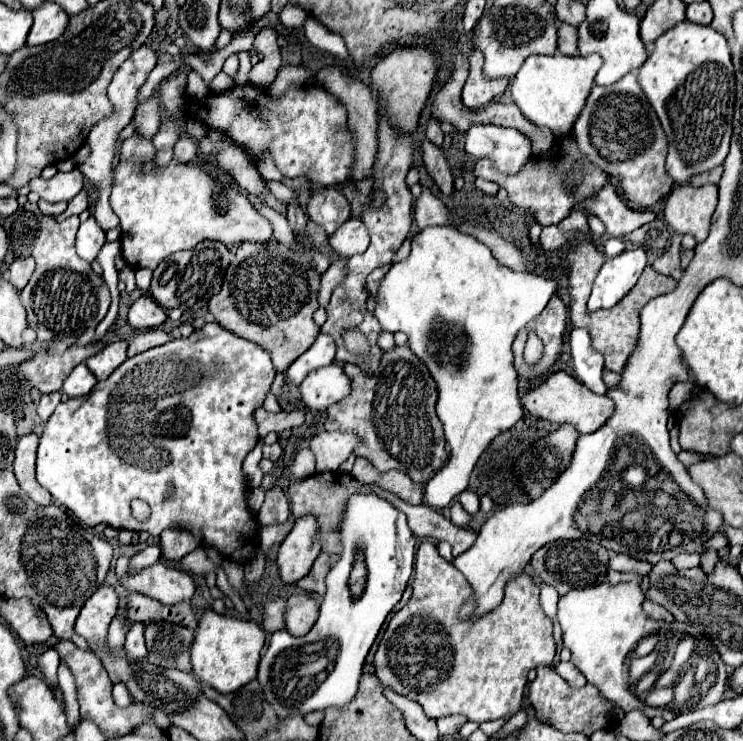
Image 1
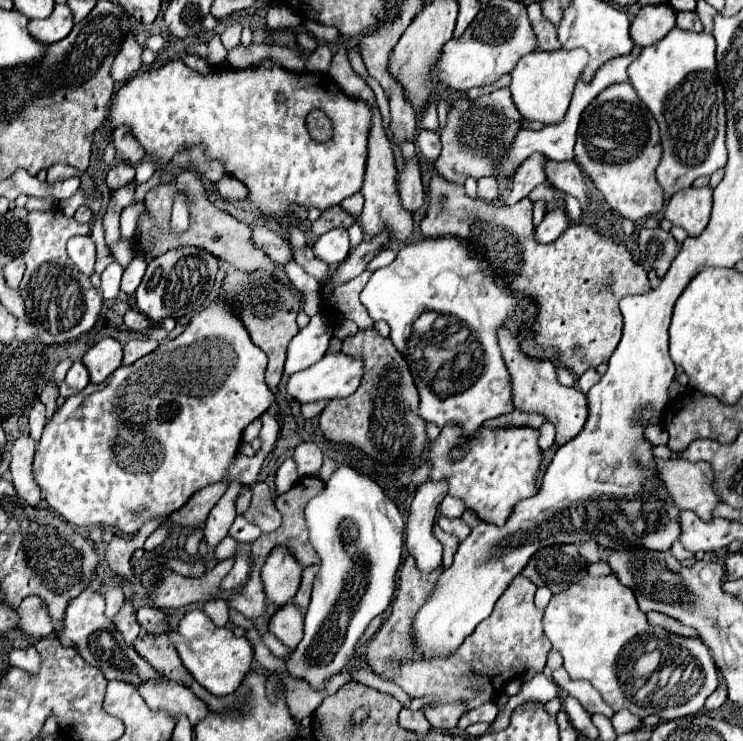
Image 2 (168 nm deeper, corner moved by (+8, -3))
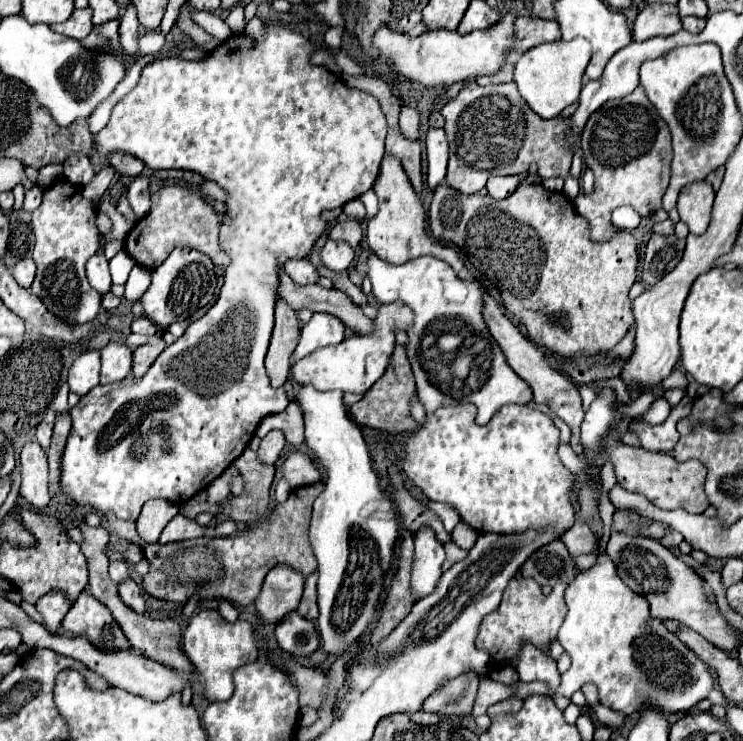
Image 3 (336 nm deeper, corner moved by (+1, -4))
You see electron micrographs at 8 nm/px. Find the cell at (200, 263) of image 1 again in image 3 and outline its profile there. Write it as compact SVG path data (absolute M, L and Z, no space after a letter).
M176 248L170 252L166 262L152 270L152 284L146 294L140 298L144 306L144 314L160 328L168 328L172 322L188 320L196 310L204 308L212 302L218 286L216 270L212 260L192 248Z

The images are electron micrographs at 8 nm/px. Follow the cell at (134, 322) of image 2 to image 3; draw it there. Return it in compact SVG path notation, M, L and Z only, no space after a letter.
M140 316L140 318L134 318L134 322L132 322L132 332L152 336L152 334L158 332L158 328L156 328L156 326L146 318L146 316Z

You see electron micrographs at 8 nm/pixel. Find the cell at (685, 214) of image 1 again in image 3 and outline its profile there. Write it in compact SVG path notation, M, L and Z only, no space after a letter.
M694 182L682 188L678 196L678 214L692 234L704 234L710 224L714 190L708 182Z

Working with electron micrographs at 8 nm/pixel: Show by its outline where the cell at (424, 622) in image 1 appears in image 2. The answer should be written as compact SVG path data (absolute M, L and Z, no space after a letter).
M411 555L403 559L399 585L391 601L391 615L367 645L367 663L379 677L397 683L411 697L435 695L439 699L437 703L465 701L469 709L475 709L485 701L493 701L495 695L499 695L503 681L507 683L509 679L521 677L527 669L545 669L545 657L551 643L543 633L543 611L533 603L537 587L523 575L517 575L515 581L509 583L495 603L493 613L477 625L451 659L419 659L419 653L411 643L411 621L427 601L427 595L431 595L429 591L435 587L441 571L443 569L423 575L415 567Z

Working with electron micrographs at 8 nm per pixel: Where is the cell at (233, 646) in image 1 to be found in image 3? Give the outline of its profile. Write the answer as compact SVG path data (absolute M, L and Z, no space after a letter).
M202 610L190 618L182 636L182 644L186 656L204 678L204 692L208 702L228 700L234 692L234 670L244 666L248 660L258 658L258 648L252 632L254 628L248 622L236 620L234 624L228 624L216 610Z

